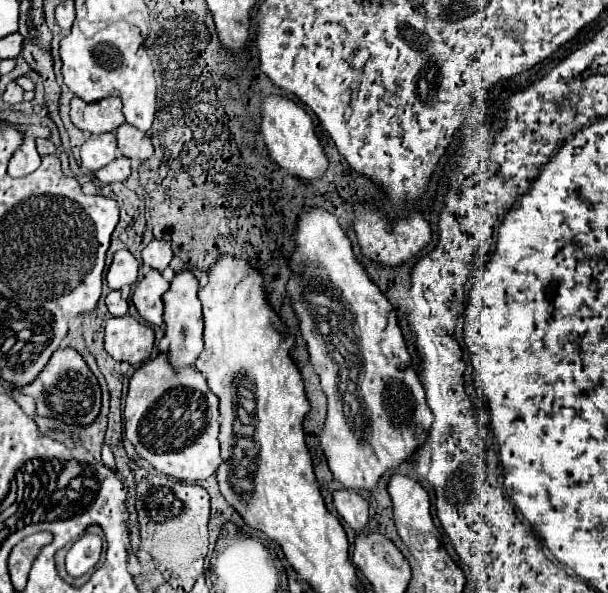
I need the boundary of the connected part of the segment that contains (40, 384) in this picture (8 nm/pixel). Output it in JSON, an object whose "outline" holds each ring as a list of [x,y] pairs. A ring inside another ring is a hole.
{"outline":[[[71,347],[57,349],[53,357],[49,359],[47,367],[43,369],[43,373],[39,375],[39,379],[35,379],[31,385],[19,391],[35,399],[37,413],[41,417],[61,419],[63,423],[75,425],[75,427],[85,427],[85,425],[95,423],[101,411],[101,389],[99,389],[97,377],[89,371],[83,357]]]}

